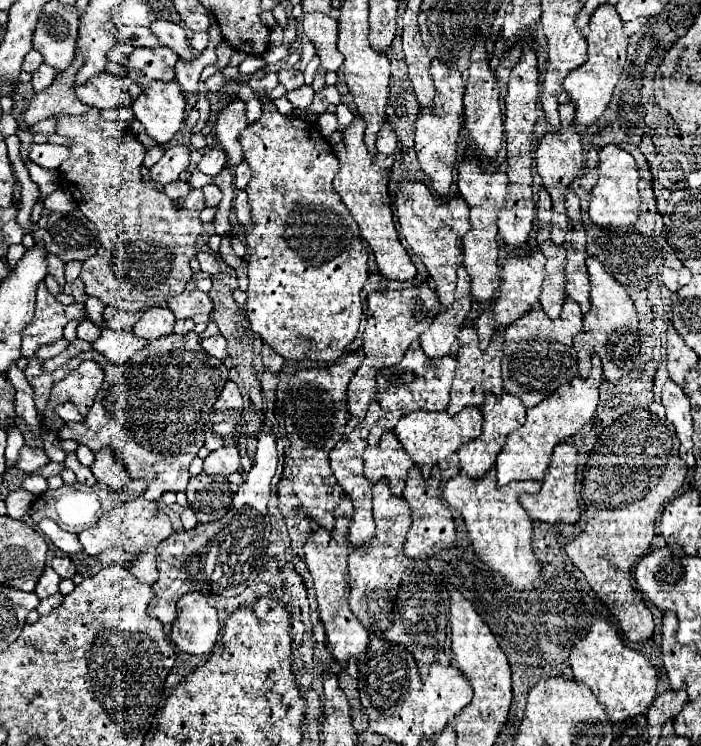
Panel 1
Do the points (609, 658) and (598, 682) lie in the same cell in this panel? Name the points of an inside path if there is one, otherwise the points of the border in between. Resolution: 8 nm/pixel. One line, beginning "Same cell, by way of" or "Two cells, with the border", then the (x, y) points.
Same cell, by way of (606, 672)

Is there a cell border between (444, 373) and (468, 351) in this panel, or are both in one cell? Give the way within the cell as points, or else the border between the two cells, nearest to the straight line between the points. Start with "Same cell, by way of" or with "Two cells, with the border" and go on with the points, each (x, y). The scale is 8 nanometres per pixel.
Two cells, with the border (446, 410), (451, 399), (450, 391), (455, 377), (455, 370), (457, 367), (457, 361), (454, 355)

